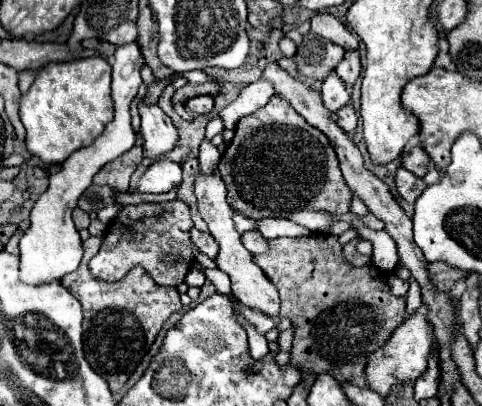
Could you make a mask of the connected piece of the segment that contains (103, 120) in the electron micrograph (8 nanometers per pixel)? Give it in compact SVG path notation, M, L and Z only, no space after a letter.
M102 56L46 64L38 70L30 90L20 98L20 118L26 128L26 148L44 164L62 164L72 152L88 146L92 140L96 140L96 136L100 136L106 124L112 122L112 116L114 108L110 96L110 66Z

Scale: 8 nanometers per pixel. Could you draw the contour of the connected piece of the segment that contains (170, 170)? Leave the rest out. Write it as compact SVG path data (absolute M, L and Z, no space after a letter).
M164 158L152 164L138 182L138 192L170 192L182 184L180 164Z

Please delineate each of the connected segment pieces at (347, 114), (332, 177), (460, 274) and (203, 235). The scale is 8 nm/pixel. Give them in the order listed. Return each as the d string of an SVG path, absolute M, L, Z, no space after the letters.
M346 104L344 108L340 108L340 110L336 112L336 116L338 116L340 128L352 136L354 128L356 128L356 124L358 124L358 116L356 116L354 106L352 106L352 104Z
M276 94L270 98L270 102L268 102L264 108L256 110L256 112L250 114L250 116L240 118L240 122L238 122L238 126L236 126L236 132L234 132L234 140L230 142L230 146L228 146L226 152L222 154L220 174L222 174L222 180L226 182L228 204L230 204L236 212L240 212L242 216L246 216L246 218L256 218L256 220L258 220L258 218L288 218L294 210L312 210L312 212L326 210L326 212L330 212L330 214L346 214L348 208L350 208L350 200L352 200L352 192L350 192L350 188L344 184L344 178L342 178L340 168L338 168L338 158L336 158L336 154L334 154L334 150L332 150L332 146L330 146L330 140L328 140L324 134L320 134L316 128L308 126L306 120L304 120L284 98L280 98L280 96L276 96Z
M432 262L428 264L428 272L436 284L436 288L440 288L440 292L450 292L450 288L458 282L466 278L464 270L458 270L446 262Z
M192 228L190 230L190 238L192 238L192 242L196 244L196 248L202 252L202 254L206 254L208 258L216 258L216 252L218 252L218 248L216 248L216 244L214 244L214 240L212 240L212 236L208 234L208 232L200 232L200 230L196 230L196 228Z

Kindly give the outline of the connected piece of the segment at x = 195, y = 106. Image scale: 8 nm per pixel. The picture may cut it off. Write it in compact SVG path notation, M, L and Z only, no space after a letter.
M196 96L196 98L186 102L186 108L192 110L196 116L210 114L212 108L214 108L214 100L212 100L212 96Z

